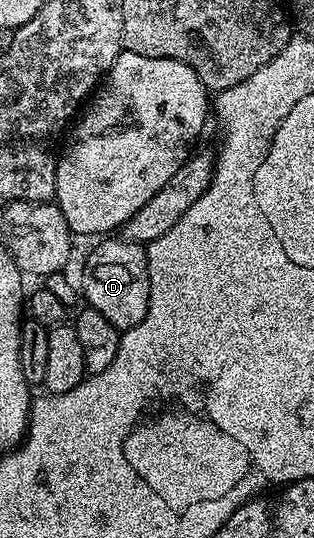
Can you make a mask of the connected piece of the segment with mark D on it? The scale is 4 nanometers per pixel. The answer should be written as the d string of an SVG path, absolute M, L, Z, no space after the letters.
M107 236L91 250L83 266L83 298L90 309L101 312L119 331L128 330L149 312L149 264L147 248L142 242L131 242L122 236Z

